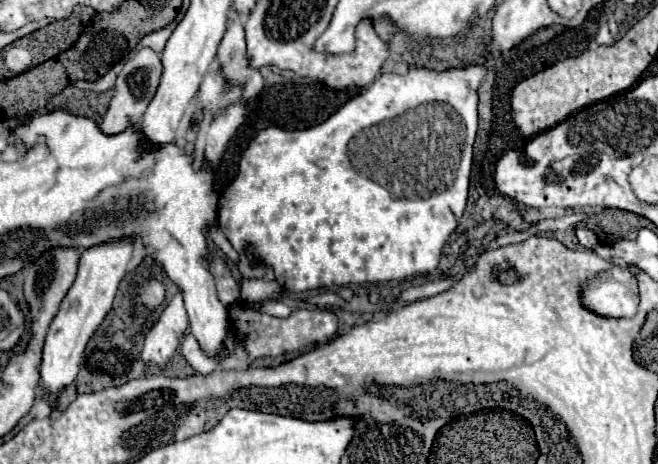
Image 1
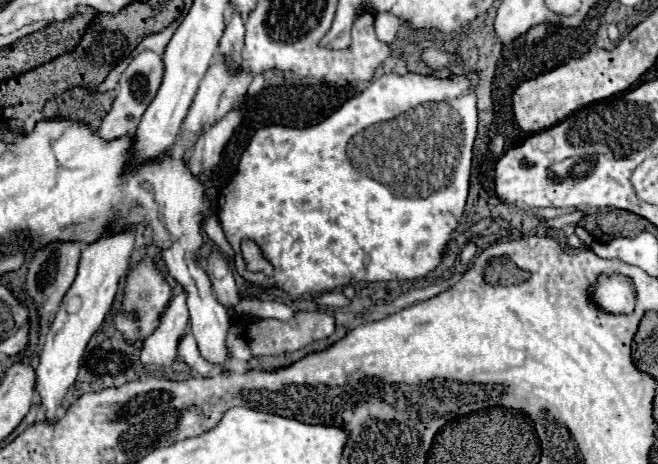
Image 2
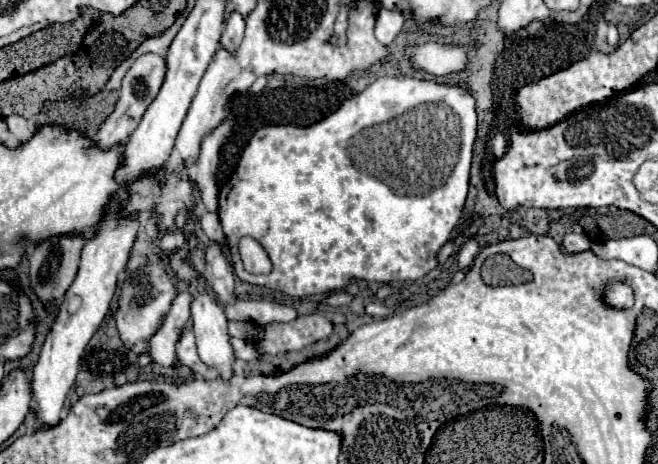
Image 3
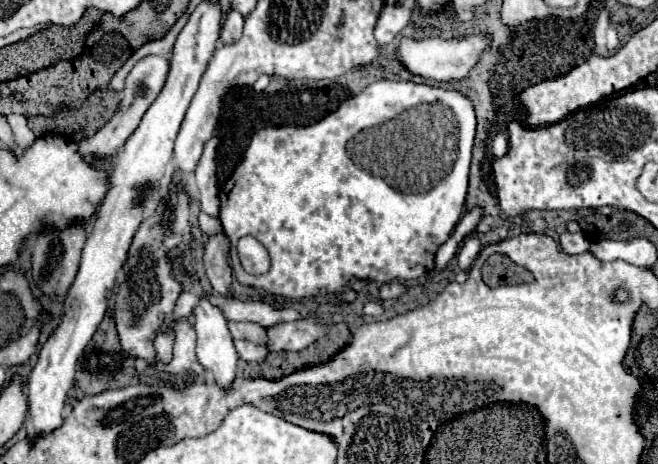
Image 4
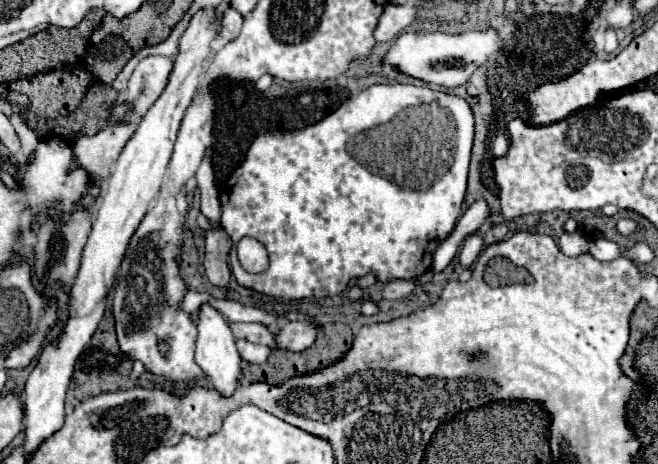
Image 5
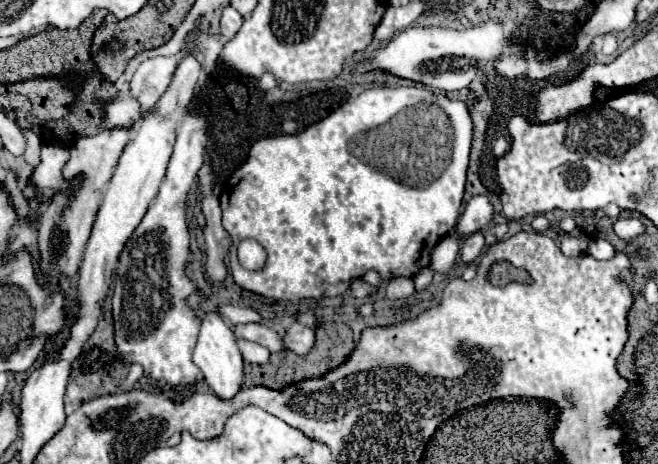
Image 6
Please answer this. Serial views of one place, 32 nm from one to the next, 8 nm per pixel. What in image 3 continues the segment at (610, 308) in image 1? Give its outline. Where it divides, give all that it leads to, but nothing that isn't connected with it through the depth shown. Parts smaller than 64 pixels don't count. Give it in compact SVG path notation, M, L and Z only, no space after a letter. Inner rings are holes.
M612 282L612 284L608 284L606 290L604 290L604 298L614 308L630 308L632 300L634 300L632 290L624 282Z

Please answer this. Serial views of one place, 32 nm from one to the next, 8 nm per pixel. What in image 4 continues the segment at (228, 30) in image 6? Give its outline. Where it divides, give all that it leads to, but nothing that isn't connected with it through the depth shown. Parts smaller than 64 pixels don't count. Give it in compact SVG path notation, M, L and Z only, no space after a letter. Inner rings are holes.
M228 10L228 12L226 12L226 18L224 18L224 24L222 24L220 38L222 38L226 44L236 42L236 40L240 38L242 26L244 26L244 18L240 16L240 12L236 12L236 10Z

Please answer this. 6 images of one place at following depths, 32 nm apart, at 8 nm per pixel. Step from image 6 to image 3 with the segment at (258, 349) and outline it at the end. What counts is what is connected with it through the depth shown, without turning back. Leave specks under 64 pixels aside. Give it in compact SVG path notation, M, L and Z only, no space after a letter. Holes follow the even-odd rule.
M232 338L232 346L234 346L234 352L236 352L236 356L240 360L250 362L250 360L258 360L262 356L262 352L252 342L248 342L248 340L236 340L236 338Z

